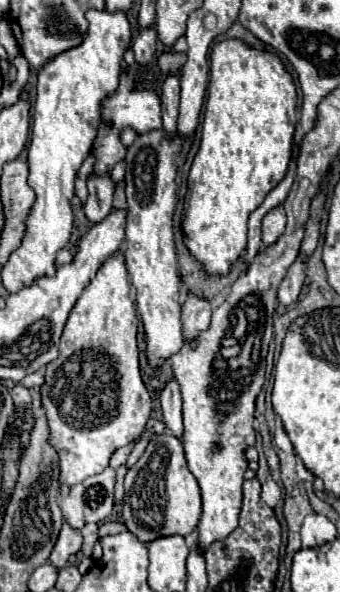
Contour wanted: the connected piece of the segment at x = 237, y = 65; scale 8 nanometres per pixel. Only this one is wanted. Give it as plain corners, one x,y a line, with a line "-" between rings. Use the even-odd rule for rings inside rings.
227,39
211,51
211,77
205,119
201,129
201,145
189,171
189,207
183,219
185,247
191,257
209,275
229,275
233,261
237,261
247,245
247,217
255,211
265,195
285,177
293,131
297,125
297,91
291,75
285,71
281,59
269,51
247,47
239,39

